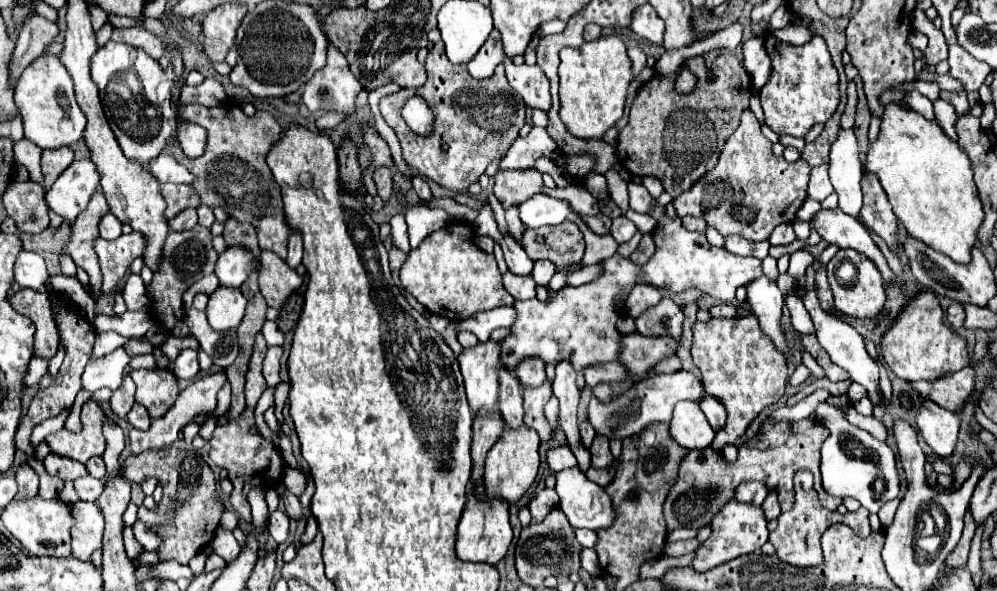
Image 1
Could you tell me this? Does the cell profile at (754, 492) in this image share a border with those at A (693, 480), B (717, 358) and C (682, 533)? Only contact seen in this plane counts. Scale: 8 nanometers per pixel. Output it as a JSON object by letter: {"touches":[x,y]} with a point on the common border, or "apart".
{"A":{"touches":[749,480]},"B":"apart","C":"apart"}

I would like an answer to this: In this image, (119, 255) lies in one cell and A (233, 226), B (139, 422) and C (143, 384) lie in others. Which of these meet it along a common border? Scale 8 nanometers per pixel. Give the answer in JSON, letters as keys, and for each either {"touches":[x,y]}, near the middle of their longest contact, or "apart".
{"A":"apart","B":"apart","C":"apart"}

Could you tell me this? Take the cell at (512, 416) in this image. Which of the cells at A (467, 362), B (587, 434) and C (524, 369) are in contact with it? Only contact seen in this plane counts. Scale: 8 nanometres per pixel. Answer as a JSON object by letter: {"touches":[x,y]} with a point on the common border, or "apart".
{"A":{"touches":[499,384]},"B":"apart","C":{"touches":[517,377]}}

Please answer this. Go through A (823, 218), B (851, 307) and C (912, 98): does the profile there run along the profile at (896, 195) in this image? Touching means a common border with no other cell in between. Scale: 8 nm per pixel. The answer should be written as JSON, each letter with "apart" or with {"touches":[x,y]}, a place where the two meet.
{"A":"apart","B":"apart","C":{"touches":[922,115]}}

